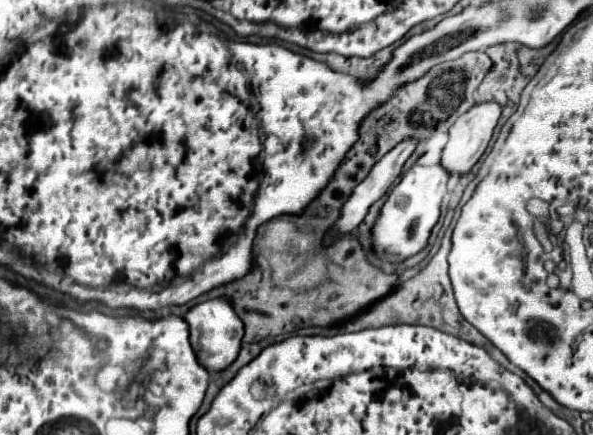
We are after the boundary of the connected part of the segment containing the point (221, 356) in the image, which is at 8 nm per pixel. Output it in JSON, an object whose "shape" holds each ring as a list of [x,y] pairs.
{"shape":[[[217,298],[209,300],[203,304],[197,304],[185,314],[185,322],[189,324],[189,342],[195,350],[197,362],[207,370],[207,372],[221,372],[229,364],[235,362],[239,348],[241,348],[241,338],[243,338],[243,324],[233,312],[231,304],[227,298]]]}

